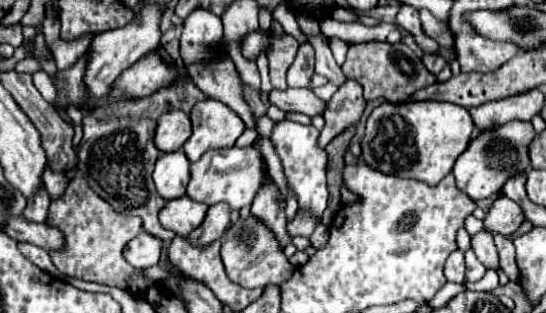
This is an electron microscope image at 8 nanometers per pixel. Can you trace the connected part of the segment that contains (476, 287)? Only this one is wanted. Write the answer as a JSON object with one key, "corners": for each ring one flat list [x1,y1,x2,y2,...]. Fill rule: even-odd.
{"corners":[[487,270,486,276,480,282,464,282,466,290,474,290,474,292,492,292,498,286,498,274,494,270]]}

